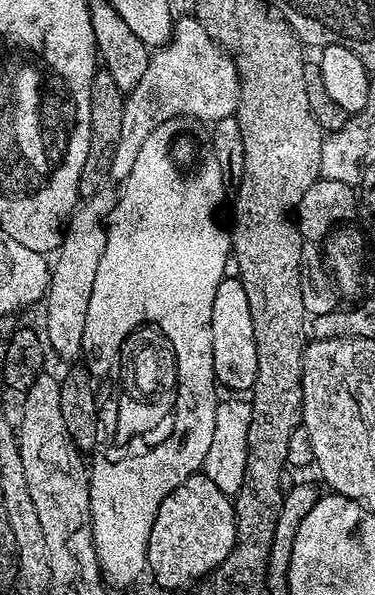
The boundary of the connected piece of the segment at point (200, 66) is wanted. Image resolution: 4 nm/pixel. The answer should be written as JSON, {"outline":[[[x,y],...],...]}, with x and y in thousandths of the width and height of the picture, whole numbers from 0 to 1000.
{"outline":[[[523,27],[475,29],[461,39],[461,57],[437,77],[421,77],[397,92],[392,121],[360,148],[333,158],[328,222],[296,269],[293,294],[331,303],[360,277],[360,262],[381,249],[392,229],[459,198],[528,198],[565,208],[632,190],[643,136],[632,109],[576,67],[552,57]]]}

